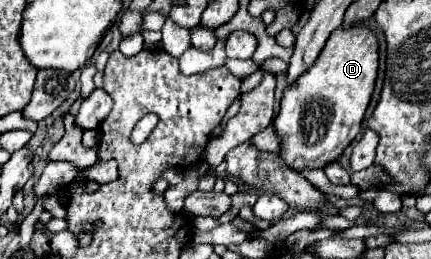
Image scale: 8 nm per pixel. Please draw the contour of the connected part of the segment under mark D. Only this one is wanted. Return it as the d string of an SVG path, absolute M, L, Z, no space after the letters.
M365 26L337 28L331 32L315 64L289 84L281 98L275 128L281 138L281 158L301 172L323 168L337 160L361 130L379 66L379 40Z

